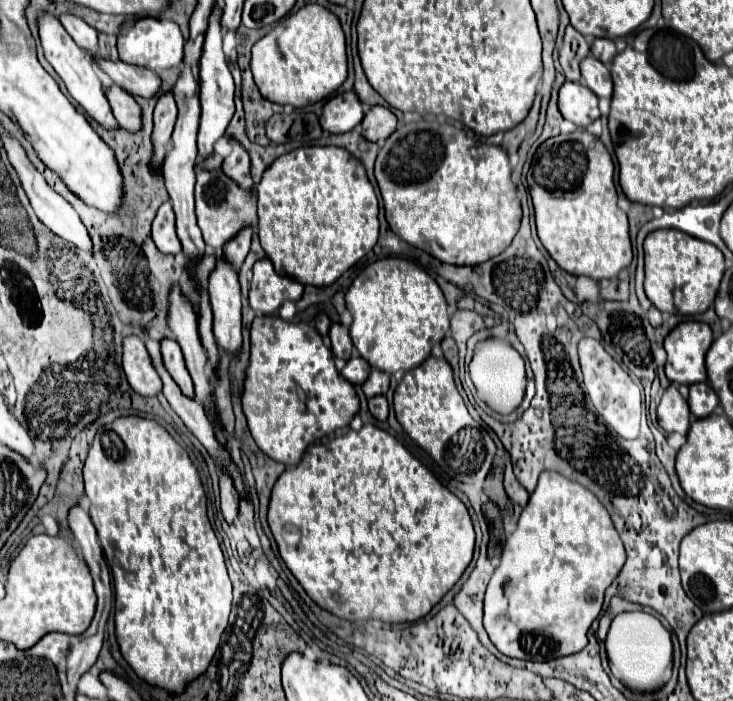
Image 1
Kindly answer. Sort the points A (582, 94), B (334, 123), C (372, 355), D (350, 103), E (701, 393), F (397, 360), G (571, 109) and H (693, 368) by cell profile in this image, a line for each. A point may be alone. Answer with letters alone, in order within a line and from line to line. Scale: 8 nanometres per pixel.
A G
B D
C F
E
H

